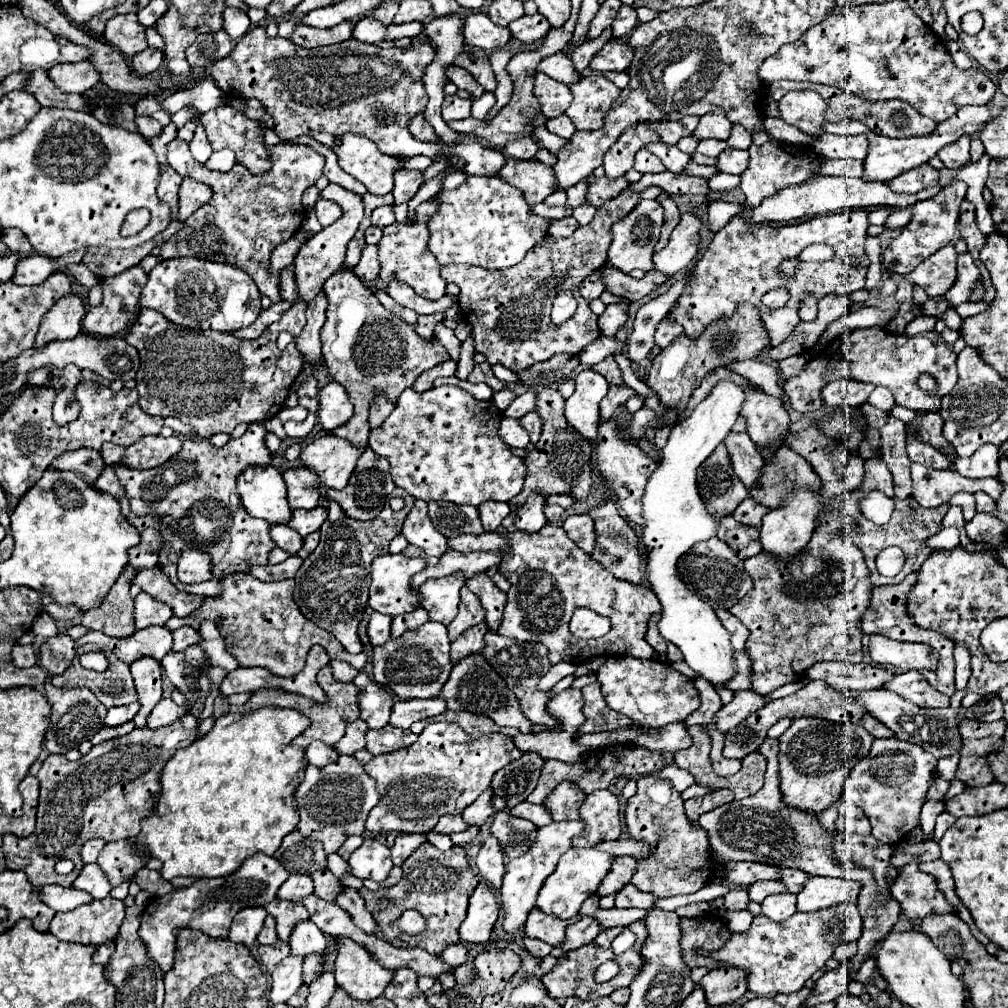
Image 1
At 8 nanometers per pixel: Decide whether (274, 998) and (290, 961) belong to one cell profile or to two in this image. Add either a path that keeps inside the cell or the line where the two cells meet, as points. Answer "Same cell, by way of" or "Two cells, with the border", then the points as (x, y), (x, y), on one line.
Same cell, by way of (281, 980)

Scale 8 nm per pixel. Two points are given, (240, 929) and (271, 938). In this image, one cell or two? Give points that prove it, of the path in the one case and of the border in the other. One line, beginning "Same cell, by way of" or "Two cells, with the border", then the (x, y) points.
Two cells, with the border (257, 944), (257, 936), (259, 935), (259, 932), (263, 929), (265, 918), (267, 918), (268, 915)

